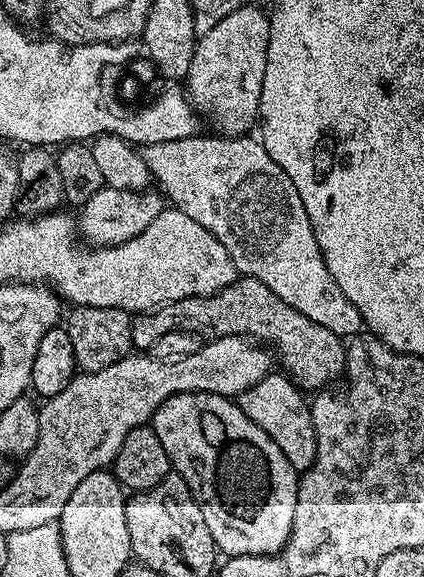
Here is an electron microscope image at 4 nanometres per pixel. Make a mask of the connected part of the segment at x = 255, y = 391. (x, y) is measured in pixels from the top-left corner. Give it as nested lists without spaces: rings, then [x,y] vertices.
[[[282,373],[268,374],[237,396],[236,402],[252,422],[260,425],[260,429],[264,429],[264,433],[268,433],[268,437],[272,437],[272,441],[280,445],[284,457],[288,457],[295,471],[301,473],[313,465],[316,457],[316,433],[310,416],[310,403],[293,379]]]

